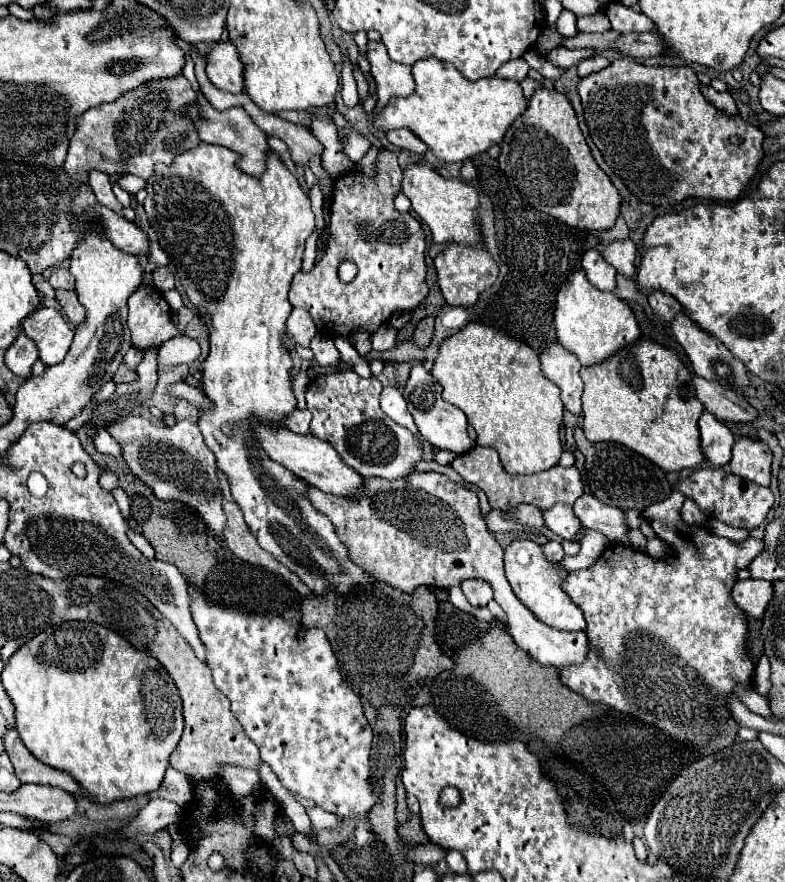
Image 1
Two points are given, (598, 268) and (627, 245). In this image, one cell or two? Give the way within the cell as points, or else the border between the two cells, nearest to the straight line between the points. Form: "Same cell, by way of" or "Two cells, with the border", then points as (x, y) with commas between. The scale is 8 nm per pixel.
Two cells, with the border (597, 247), (603, 259), (615, 267), (619, 276)

